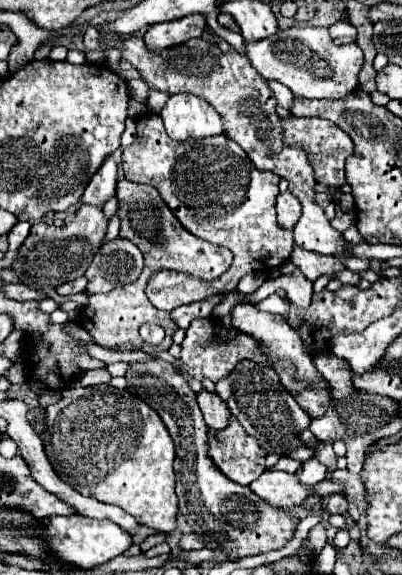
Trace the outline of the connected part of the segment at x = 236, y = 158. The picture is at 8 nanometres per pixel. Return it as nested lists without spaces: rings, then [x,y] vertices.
[[[144,114],[136,120],[138,136],[122,150],[122,170],[126,180],[154,186],[168,204],[178,222],[196,238],[220,244],[234,254],[230,270],[206,282],[181,272],[160,270],[148,280],[146,296],[158,310],[174,310],[182,304],[206,300],[214,294],[236,290],[242,276],[250,272],[266,274],[288,262],[294,248],[292,230],[282,230],[276,224],[276,174],[256,170],[244,150],[228,136],[210,136],[200,140],[172,140],[158,114]]]

